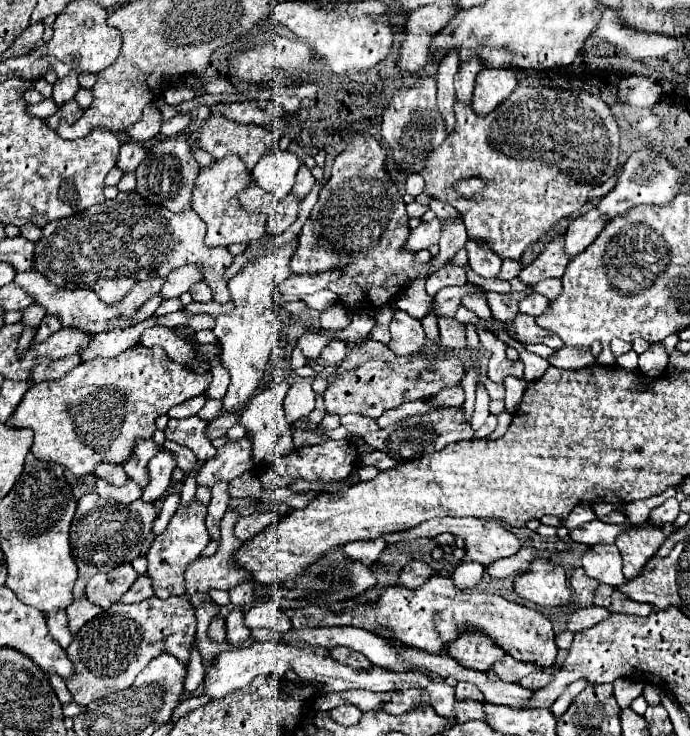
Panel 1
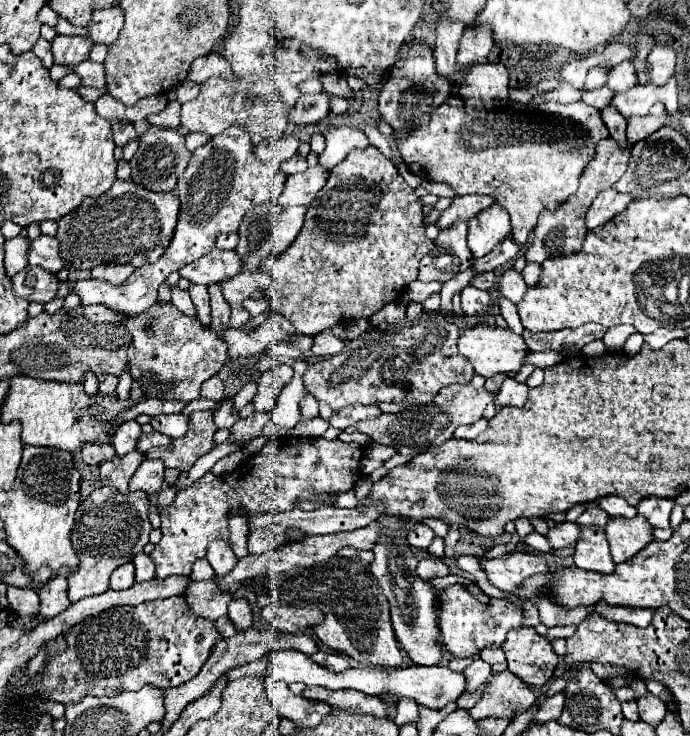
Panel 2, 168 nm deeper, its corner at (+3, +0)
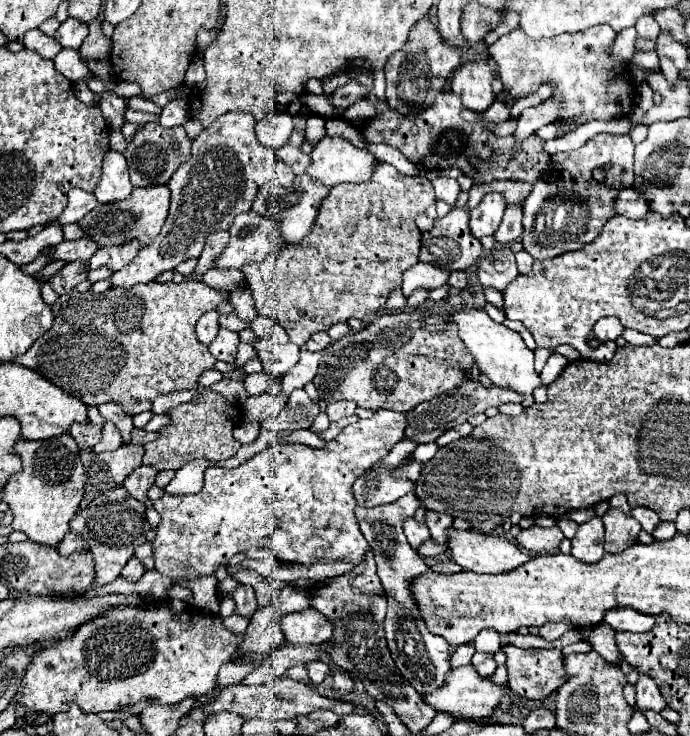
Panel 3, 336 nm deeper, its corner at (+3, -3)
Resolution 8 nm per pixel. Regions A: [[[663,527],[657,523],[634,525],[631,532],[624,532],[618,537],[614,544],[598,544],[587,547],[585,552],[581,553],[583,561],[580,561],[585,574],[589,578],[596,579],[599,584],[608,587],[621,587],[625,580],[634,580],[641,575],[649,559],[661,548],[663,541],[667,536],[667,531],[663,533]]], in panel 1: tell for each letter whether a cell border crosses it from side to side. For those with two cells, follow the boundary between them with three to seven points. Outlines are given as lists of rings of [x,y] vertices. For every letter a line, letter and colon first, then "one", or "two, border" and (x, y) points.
A: two, border (614, 543), (620, 552), (622, 573), (626, 579)

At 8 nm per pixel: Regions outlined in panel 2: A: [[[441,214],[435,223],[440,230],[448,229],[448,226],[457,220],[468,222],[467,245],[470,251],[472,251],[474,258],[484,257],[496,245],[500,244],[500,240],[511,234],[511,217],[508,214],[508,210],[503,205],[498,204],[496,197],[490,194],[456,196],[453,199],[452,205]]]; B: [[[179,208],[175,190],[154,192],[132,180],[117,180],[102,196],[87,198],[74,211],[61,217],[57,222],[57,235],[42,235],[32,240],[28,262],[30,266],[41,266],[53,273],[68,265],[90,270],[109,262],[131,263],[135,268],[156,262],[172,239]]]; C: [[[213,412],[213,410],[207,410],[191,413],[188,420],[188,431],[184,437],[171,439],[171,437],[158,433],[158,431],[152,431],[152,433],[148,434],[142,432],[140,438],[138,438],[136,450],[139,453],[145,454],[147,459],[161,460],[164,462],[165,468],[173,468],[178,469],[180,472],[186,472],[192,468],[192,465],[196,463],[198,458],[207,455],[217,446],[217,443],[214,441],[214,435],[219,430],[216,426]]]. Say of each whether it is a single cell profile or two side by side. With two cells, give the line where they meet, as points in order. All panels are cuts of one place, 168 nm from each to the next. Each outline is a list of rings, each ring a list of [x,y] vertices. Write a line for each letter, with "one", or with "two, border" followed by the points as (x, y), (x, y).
A: two, border (495, 202), (485, 206), (466, 221)
B: two, border (55, 235), (60, 244), (60, 253), (68, 264)
C: two, border (171, 439), (167, 445), (153, 446), (145, 454)

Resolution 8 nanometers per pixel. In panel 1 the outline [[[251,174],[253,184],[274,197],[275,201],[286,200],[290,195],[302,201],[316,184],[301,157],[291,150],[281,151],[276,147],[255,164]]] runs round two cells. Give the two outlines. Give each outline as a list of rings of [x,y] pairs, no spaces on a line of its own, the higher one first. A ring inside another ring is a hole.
[[[274,147],[268,151],[258,163],[255,164],[254,170],[252,170],[253,184],[260,187],[265,193],[275,198],[275,201],[286,200],[287,196],[291,195],[291,191],[294,187],[296,175],[299,167],[303,164],[303,159],[297,156],[291,150],[281,151]]]
[[[304,164],[299,167],[294,187],[291,191],[291,195],[296,197],[296,200],[302,201],[307,197],[308,193],[312,191],[316,184],[315,177],[311,174],[311,170]]]

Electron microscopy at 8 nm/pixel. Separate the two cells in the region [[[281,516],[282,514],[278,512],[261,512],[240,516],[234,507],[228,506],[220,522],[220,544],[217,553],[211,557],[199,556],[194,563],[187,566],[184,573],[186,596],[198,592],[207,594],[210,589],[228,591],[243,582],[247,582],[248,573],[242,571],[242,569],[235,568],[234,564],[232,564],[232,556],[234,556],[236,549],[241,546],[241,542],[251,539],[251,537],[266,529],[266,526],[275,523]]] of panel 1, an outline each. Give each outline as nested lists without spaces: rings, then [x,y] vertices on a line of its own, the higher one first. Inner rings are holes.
[[[228,506],[220,522],[220,544],[217,553],[211,557],[199,556],[194,563],[187,566],[184,573],[186,596],[198,592],[207,594],[210,589],[228,591],[248,581],[248,573],[232,564],[232,556],[242,542],[235,538],[234,534],[235,522],[238,519],[239,512]]]
[[[261,512],[240,516],[234,526],[235,538],[245,542],[266,529],[266,526],[275,523],[281,516],[282,514],[278,512]]]

